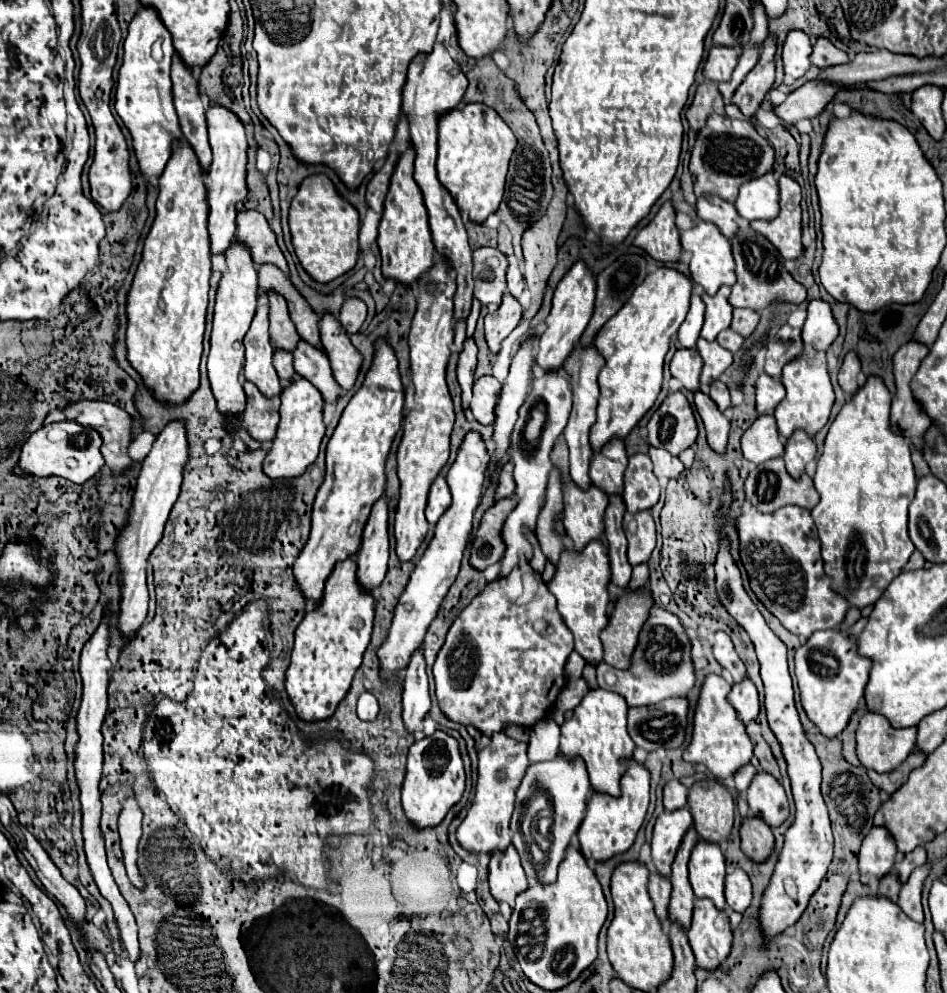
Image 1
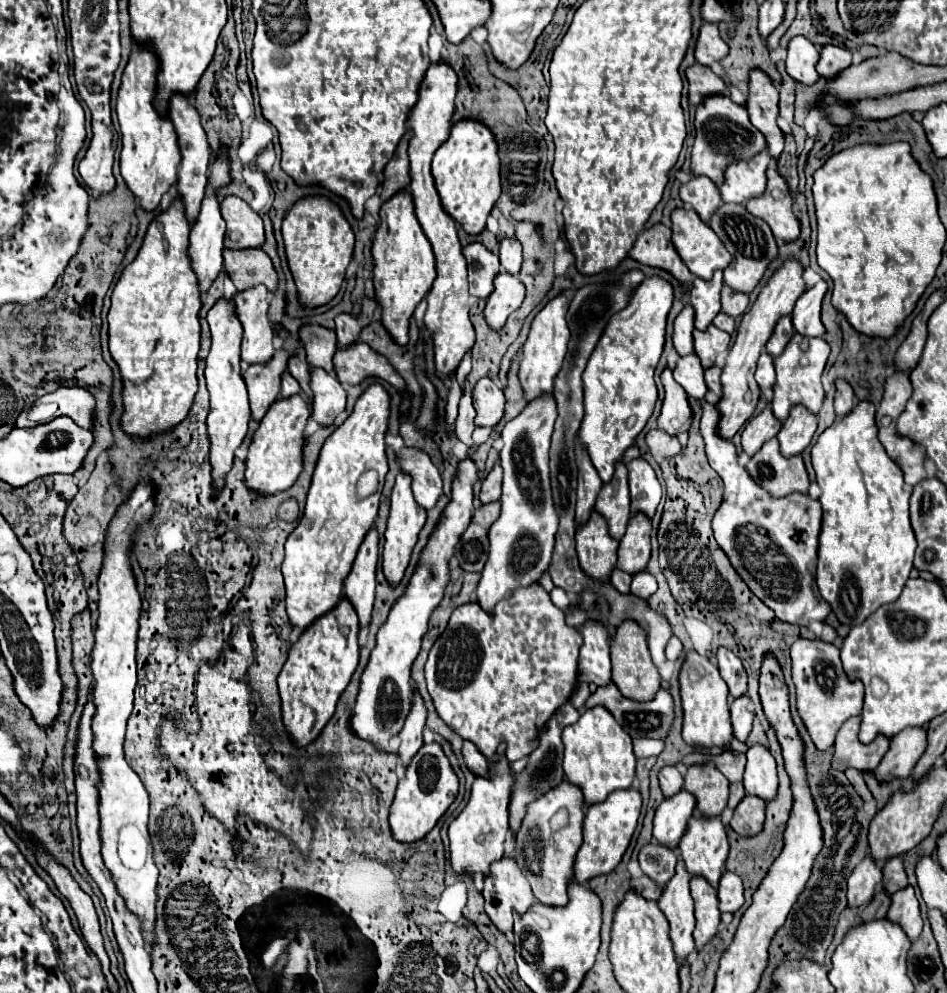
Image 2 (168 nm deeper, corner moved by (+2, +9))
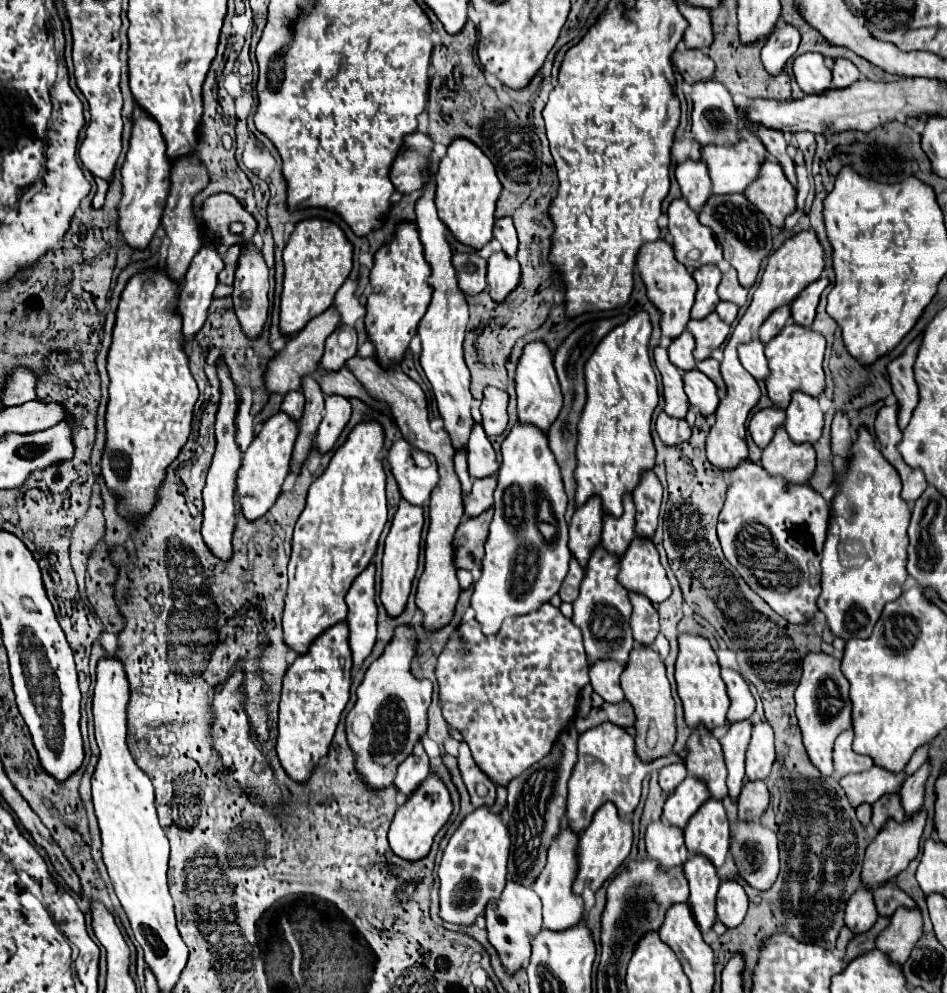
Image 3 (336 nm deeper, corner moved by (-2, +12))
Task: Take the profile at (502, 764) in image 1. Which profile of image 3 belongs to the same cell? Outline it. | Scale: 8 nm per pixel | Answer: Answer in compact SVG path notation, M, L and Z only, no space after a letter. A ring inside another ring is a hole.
M489 806L477 808L469 814L451 836L439 874L439 918L451 924L471 926L485 912L489 900L497 900L505 888L509 856L509 832L499 814L493 814Z

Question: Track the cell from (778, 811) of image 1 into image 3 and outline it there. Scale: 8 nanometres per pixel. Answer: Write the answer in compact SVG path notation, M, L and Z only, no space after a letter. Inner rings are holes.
M753 718L753 734L745 756L745 768L749 780L767 780L775 760L773 730L769 722Z

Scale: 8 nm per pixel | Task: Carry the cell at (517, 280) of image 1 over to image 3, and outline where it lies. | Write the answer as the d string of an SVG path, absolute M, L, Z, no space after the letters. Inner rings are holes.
M511 216L499 218L499 220L495 222L493 234L495 234L495 238L501 242L503 252L505 252L507 256L515 256L515 252L517 252L517 232L515 232L515 226L513 226Z

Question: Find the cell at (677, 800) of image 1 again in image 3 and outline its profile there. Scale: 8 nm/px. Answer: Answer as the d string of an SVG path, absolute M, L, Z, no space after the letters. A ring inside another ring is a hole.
M673 762L673 764L665 766L665 768L661 768L661 772L659 772L659 786L667 794L671 794L685 780L685 776L687 776L685 764L683 762Z

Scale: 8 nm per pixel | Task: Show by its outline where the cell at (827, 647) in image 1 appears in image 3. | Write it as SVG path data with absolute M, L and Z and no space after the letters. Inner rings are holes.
M823 652L809 654L803 660L803 674L801 682L795 690L795 714L799 720L799 728L803 732L803 744L809 754L809 760L823 776L833 776L833 742L835 738L851 728L849 720L849 682L839 670L839 660L833 656L827 656Z

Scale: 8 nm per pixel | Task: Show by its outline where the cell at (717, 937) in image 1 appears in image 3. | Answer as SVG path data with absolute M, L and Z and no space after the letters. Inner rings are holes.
M689 856L689 860L683 864L683 870L691 888L687 904L691 906L701 934L707 934L715 924L715 894L721 878L711 860L705 860L705 856Z

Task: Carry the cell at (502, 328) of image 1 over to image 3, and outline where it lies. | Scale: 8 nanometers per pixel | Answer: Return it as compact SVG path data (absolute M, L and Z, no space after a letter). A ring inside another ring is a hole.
M493 252L487 260L487 288L493 300L505 300L517 286L519 262L505 252Z

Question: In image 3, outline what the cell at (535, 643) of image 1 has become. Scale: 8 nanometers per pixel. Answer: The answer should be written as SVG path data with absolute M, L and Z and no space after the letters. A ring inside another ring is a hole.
M543 604L537 612L531 612L531 616L509 620L497 636L483 636L477 622L457 626L439 656L437 680L439 694L445 700L443 718L463 734L473 760L491 782L507 786L513 778L545 758L557 736L573 722L577 698L589 684L589 664L583 650L581 630L565 618L559 608Z

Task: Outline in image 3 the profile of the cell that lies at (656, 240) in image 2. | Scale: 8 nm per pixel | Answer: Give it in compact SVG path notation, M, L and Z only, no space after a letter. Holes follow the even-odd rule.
M665 240L643 244L643 248L639 252L639 258L637 258L637 270L639 270L639 274L645 282L647 298L653 302L653 306L661 314L659 324L661 324L663 338L675 340L685 330L685 326L689 322L689 312L691 312L695 292L697 292L693 276L689 274L689 270L681 262L675 260L673 248Z

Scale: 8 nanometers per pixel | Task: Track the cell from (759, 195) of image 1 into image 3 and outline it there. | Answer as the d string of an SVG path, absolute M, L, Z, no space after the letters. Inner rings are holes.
M743 128L739 132L739 142L733 146L717 146L717 144L709 144L709 146L701 146L701 160L707 164L709 176L711 176L711 184L713 184L713 194L735 194L735 192L743 192L745 186L749 186L749 182L753 182L757 178L757 172L761 168L761 164L765 162L765 146L761 144L761 140L757 136L753 136L753 132L747 134L749 128Z

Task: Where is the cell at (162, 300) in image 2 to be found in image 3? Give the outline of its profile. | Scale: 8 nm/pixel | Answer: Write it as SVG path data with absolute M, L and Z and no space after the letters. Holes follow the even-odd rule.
M143 272L129 280L121 294L117 324L113 330L113 344L107 358L109 370L109 404L107 404L107 438L101 456L101 476L107 488L117 494L117 512L121 518L139 522L149 516L155 508L159 488L165 480L167 466L179 456L191 434L193 406L197 402L199 390L189 370L189 360L183 350L181 318L175 314L177 286L161 272Z

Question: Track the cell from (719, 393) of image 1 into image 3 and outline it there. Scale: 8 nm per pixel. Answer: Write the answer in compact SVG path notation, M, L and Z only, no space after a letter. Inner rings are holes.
M707 358L707 360L697 362L697 368L699 368L705 376L709 376L709 378L715 382L715 386L719 388L719 394L723 396L723 394L725 394L725 382L723 382L721 372L719 372L719 362L713 360L713 358Z

